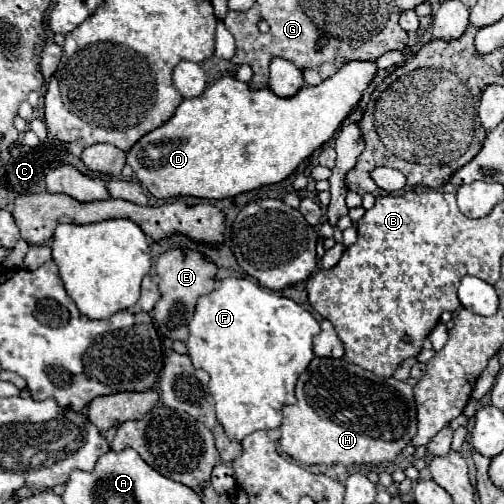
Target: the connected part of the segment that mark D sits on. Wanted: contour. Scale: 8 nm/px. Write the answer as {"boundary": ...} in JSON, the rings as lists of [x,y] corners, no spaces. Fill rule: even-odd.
{"boundary":[[[351,60],[345,62],[337,74],[323,80],[317,86],[303,86],[295,96],[281,98],[269,88],[253,90],[249,84],[239,82],[235,76],[223,76],[197,98],[183,100],[175,114],[153,132],[145,134],[131,150],[127,164],[131,164],[137,180],[155,198],[173,196],[195,196],[207,200],[231,198],[267,184],[277,184],[285,180],[295,168],[309,158],[317,148],[329,142],[341,122],[359,104],[365,88],[377,76],[377,64],[371,60]]]}

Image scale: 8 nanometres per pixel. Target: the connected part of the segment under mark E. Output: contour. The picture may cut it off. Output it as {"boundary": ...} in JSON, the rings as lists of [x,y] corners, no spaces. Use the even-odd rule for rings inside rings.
{"boundary":[[[173,246],[159,256],[155,270],[159,274],[161,300],[153,308],[153,320],[163,336],[167,336],[171,340],[185,342],[189,336],[187,328],[189,328],[189,322],[193,318],[197,298],[203,294],[209,294],[215,288],[217,266],[197,250],[183,250],[179,246]]]}

